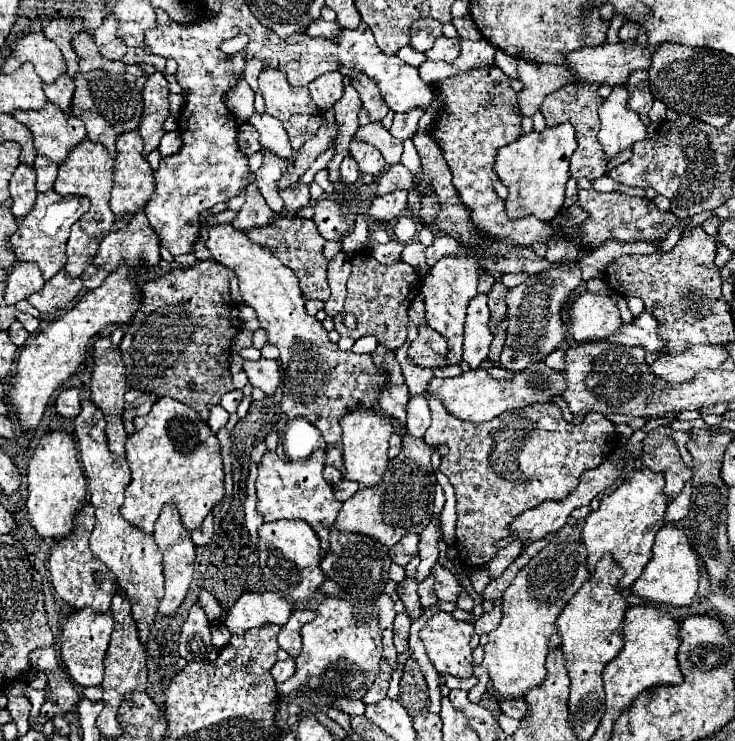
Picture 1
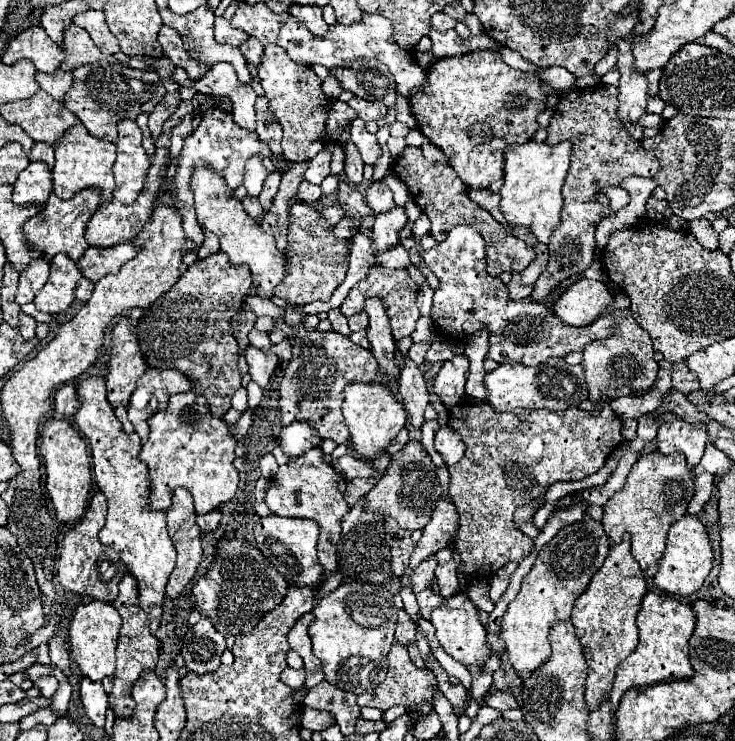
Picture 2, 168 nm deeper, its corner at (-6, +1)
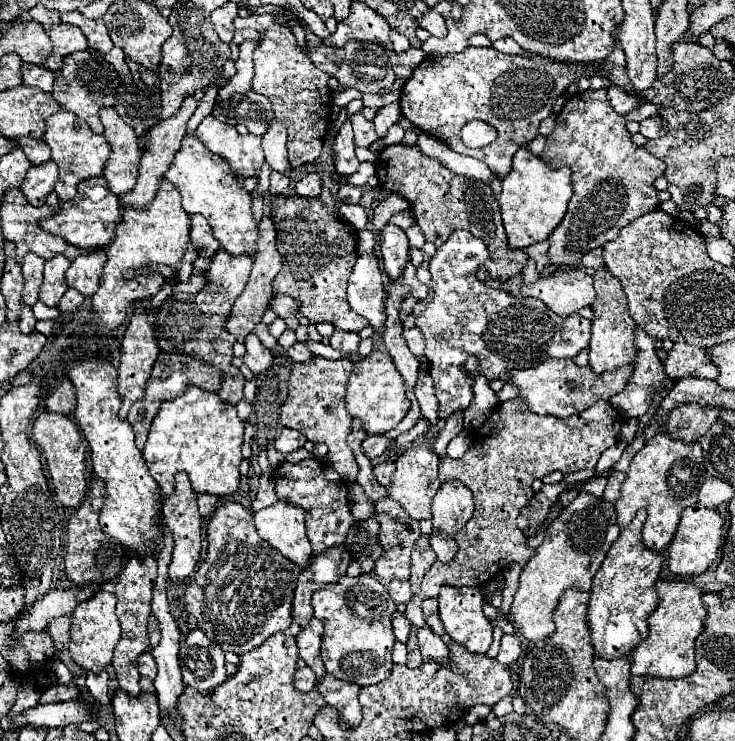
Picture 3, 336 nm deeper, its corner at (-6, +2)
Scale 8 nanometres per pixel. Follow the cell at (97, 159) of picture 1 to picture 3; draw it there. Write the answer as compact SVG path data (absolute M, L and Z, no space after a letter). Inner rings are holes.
M63 108L45 120L43 140L51 148L51 160L59 166L59 180L55 184L55 192L57 192L59 200L63 200L63 202L67 202L75 196L77 184L81 180L101 176L107 156L111 154L111 148L101 134L93 134L91 128L81 118L77 118L73 112L63 110Z

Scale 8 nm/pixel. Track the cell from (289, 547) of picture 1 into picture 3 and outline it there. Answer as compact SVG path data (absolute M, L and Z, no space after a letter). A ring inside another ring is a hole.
M277 500L275 504L255 512L253 524L265 542L273 544L291 562L307 568L311 558L311 544L305 532L303 508Z

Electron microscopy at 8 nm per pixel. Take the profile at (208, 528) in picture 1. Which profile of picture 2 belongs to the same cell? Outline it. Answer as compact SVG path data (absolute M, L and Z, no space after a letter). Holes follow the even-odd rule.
M219 509L209 511L209 513L205 513L205 515L199 515L199 517L197 517L197 525L201 527L201 531L203 531L203 533L215 531L215 529L217 529L217 525L219 525L219 521L221 521L221 513L219 513Z

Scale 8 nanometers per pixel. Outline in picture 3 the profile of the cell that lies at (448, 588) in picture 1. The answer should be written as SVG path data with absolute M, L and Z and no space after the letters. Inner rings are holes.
M435 532L431 534L431 548L437 554L437 560L441 562L449 562L455 554L457 554L457 544L455 540L447 540L447 536L435 536Z

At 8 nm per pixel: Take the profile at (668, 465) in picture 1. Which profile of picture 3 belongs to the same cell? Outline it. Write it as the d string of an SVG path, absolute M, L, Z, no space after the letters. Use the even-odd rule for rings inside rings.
M681 404L679 408L673 408L667 420L667 432L683 442L697 442L719 418L719 408L703 408L699 404Z

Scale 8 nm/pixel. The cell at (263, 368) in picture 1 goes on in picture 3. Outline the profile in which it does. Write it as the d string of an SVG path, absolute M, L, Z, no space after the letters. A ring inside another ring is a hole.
M249 334L245 338L245 348L247 348L247 354L243 356L243 362L249 366L249 370L255 376L265 372L269 368L269 364L273 362L273 356L271 356L269 348L265 348L255 334Z

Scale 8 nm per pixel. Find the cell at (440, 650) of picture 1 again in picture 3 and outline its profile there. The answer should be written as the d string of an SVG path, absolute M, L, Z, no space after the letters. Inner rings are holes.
M445 586L439 592L439 616L445 626L445 632L459 644L463 644L473 654L483 654L491 646L493 640L493 626L483 614L483 592L481 588L459 588L459 586Z

